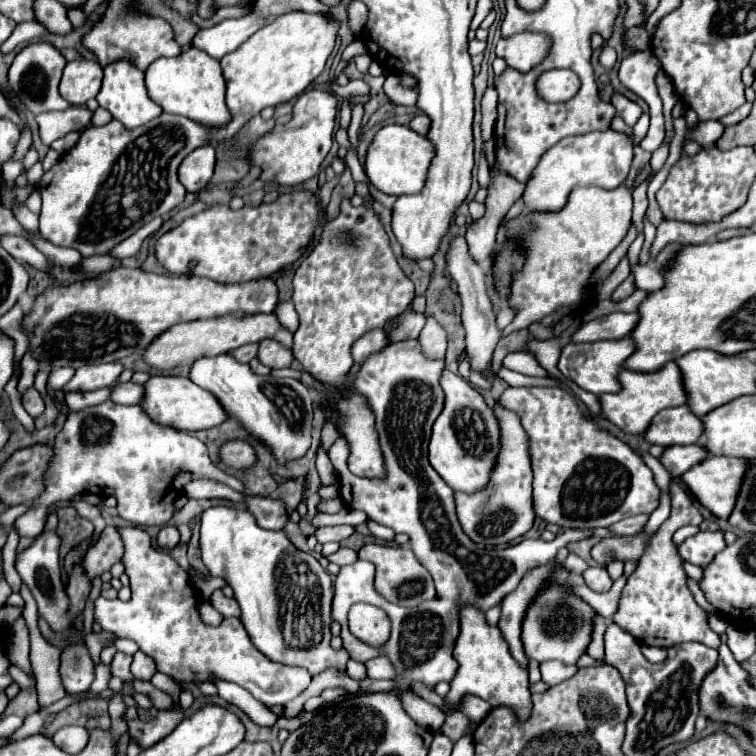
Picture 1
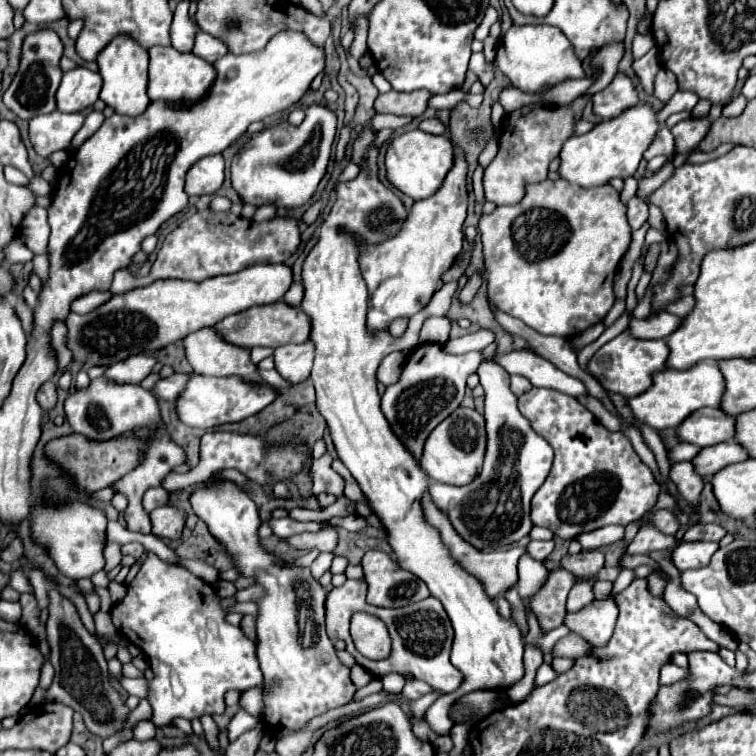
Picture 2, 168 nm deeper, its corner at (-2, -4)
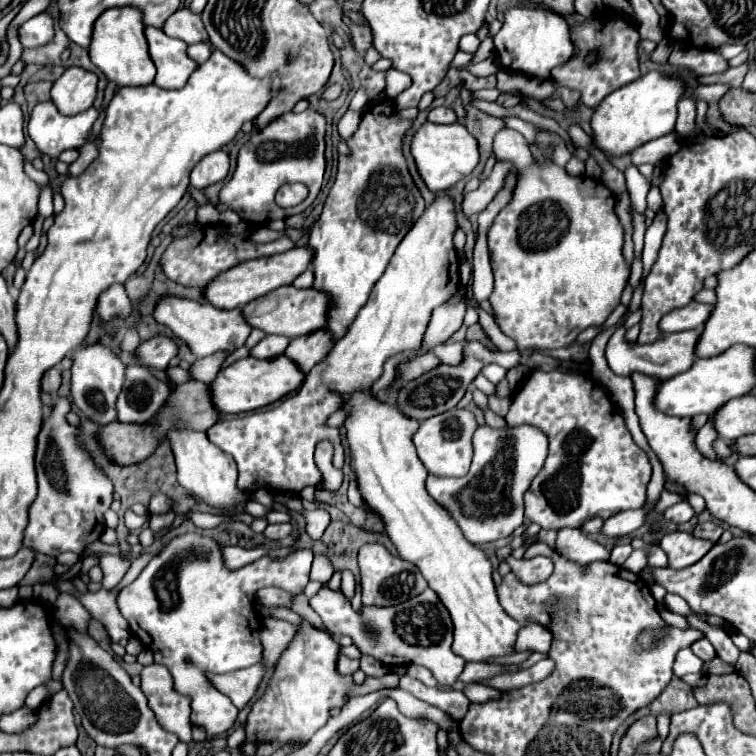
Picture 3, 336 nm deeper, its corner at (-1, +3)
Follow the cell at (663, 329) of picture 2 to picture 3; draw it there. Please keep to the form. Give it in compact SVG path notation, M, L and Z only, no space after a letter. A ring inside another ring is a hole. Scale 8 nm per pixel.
M692 301L688 305L664 315L660 321L660 331L676 333L676 331L686 331L686 329L696 329L704 323L704 319L708 319L710 311L712 311L712 305L702 305L702 303Z

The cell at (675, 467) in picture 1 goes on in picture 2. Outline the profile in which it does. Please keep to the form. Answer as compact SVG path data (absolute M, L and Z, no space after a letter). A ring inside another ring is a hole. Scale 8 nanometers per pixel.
M731 440L731 442L721 442L715 446L703 448L693 458L693 464L701 476L707 476L707 474L713 476L717 470L723 470L723 466L743 462L747 458L749 458L749 454L745 454L745 450L741 450L741 446L737 446L737 442Z

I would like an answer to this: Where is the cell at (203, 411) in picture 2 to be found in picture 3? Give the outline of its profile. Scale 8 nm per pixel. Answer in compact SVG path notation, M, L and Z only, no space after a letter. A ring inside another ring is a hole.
M252 355L240 361L234 361L232 365L218 371L216 379L208 385L212 395L212 407L218 413L246 413L260 407L266 407L268 403L278 401L282 395L298 389L302 383L302 371L296 363L292 363L286 355L278 355L276 359L254 359Z

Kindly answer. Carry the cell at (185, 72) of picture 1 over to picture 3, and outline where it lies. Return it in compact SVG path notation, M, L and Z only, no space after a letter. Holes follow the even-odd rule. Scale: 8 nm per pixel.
M146 27L146 39L150 37L150 57L156 65L154 83L162 89L180 89L184 81L196 71L196 63L188 59L186 43L168 37L162 29Z

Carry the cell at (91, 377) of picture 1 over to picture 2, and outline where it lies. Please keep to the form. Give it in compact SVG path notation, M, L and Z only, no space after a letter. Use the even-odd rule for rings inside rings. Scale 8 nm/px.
M135 354L135 356L129 356L129 358L113 364L105 372L105 376L113 378L117 382L139 384L139 382L143 382L153 372L155 364L157 364L157 358L153 358L149 354Z

